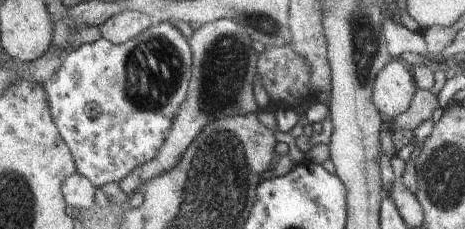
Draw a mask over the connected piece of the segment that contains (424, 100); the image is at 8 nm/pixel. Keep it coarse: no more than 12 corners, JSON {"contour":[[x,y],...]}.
{"contour":[[416,89],[409,110],[387,120],[389,132],[431,121],[436,94]]}

